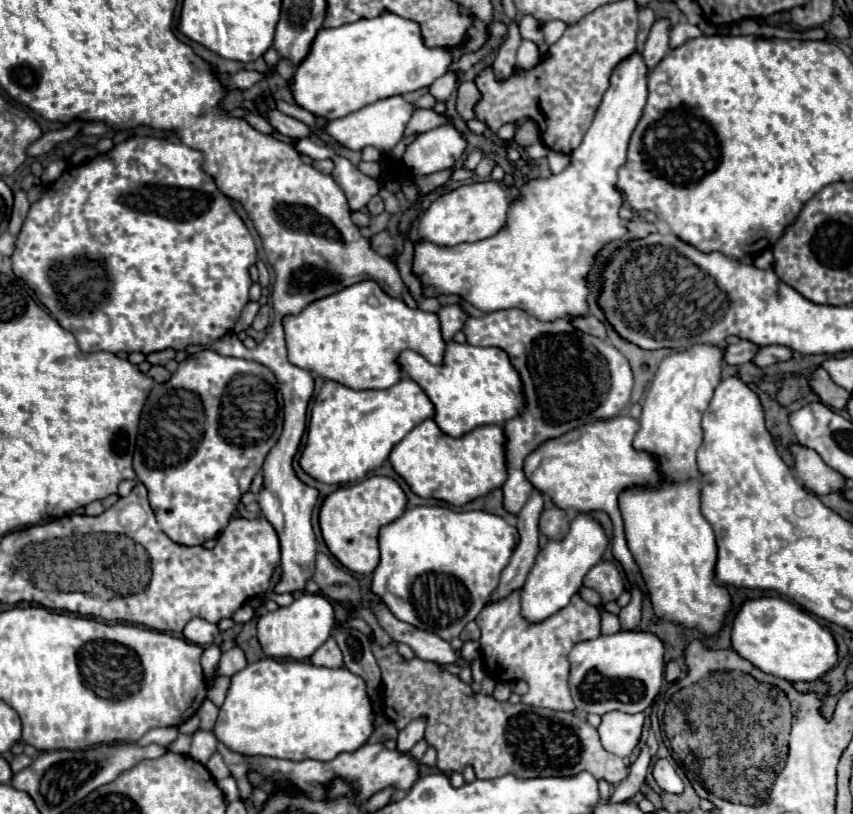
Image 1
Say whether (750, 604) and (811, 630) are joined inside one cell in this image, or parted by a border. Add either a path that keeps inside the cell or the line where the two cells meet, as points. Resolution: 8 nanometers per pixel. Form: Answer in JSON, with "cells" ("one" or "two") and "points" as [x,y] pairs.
{"cells":"one","points":[[776,604],[811,626]]}

